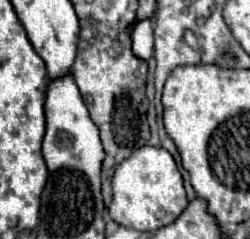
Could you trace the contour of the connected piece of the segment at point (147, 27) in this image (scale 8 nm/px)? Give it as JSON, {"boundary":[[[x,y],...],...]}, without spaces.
{"boundary":[[[144,19],[132,31],[132,51],[142,61],[148,61],[152,57],[152,51],[154,51],[152,25],[154,25],[154,19]]]}

